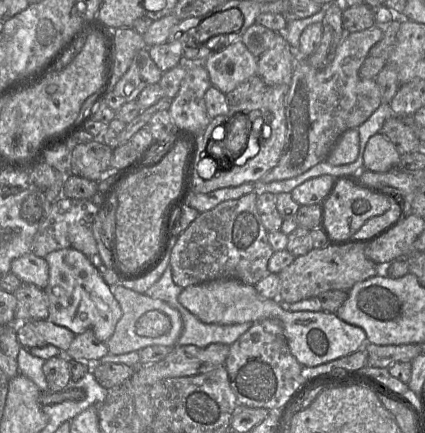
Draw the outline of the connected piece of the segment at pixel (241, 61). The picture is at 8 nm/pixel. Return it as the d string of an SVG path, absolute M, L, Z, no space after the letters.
M243 33L228 35L229 45L208 56L203 62L212 86L224 94L257 75L258 58L243 44L242 35Z

